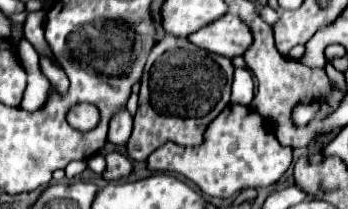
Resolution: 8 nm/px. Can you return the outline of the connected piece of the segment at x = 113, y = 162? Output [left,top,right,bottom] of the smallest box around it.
[103,153,131,181]

